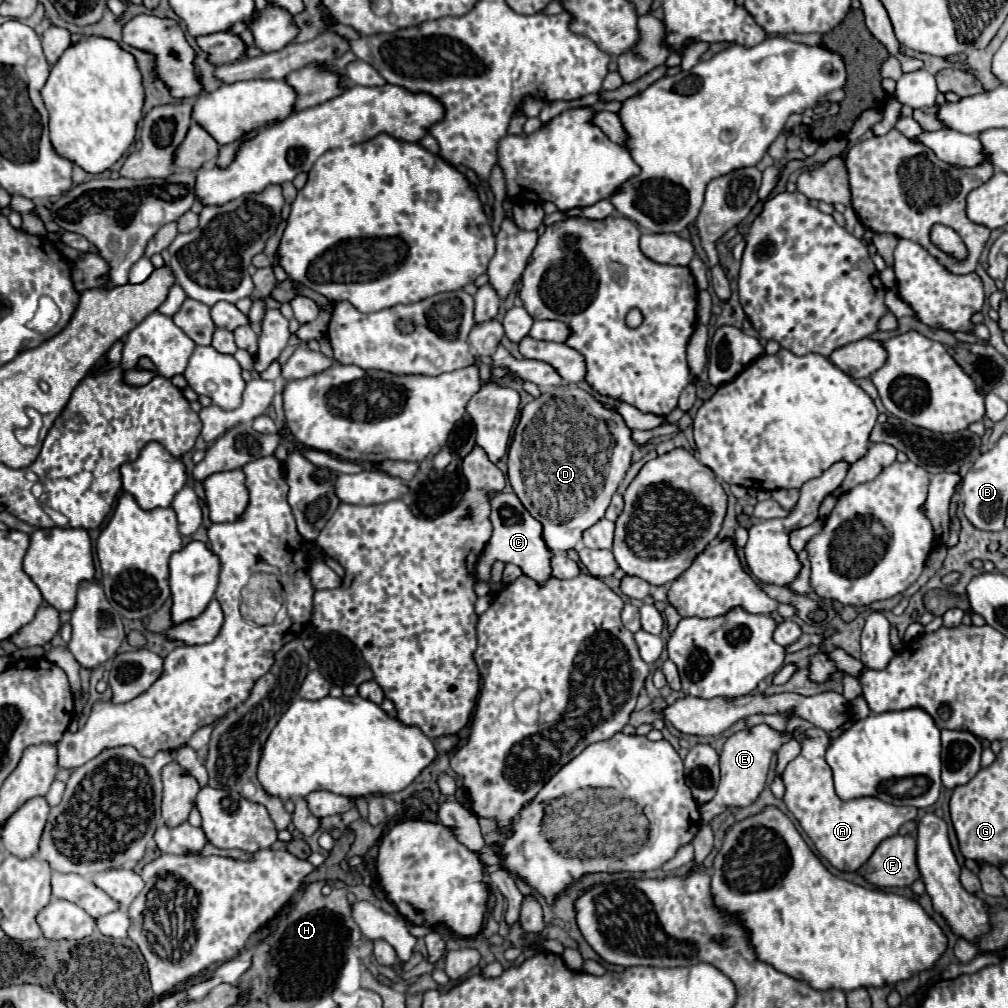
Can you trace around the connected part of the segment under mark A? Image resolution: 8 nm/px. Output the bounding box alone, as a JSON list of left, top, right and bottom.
[782,730,918,872]

